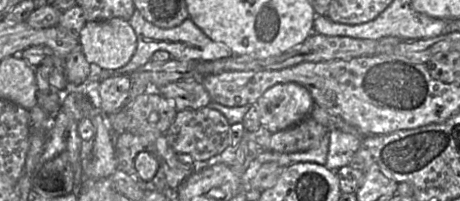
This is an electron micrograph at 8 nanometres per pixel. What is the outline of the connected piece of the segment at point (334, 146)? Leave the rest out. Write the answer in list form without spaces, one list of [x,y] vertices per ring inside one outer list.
[[[338,129],[329,131],[329,148],[325,167],[336,171],[341,167],[351,164],[352,158],[360,147],[360,135],[352,135]]]

